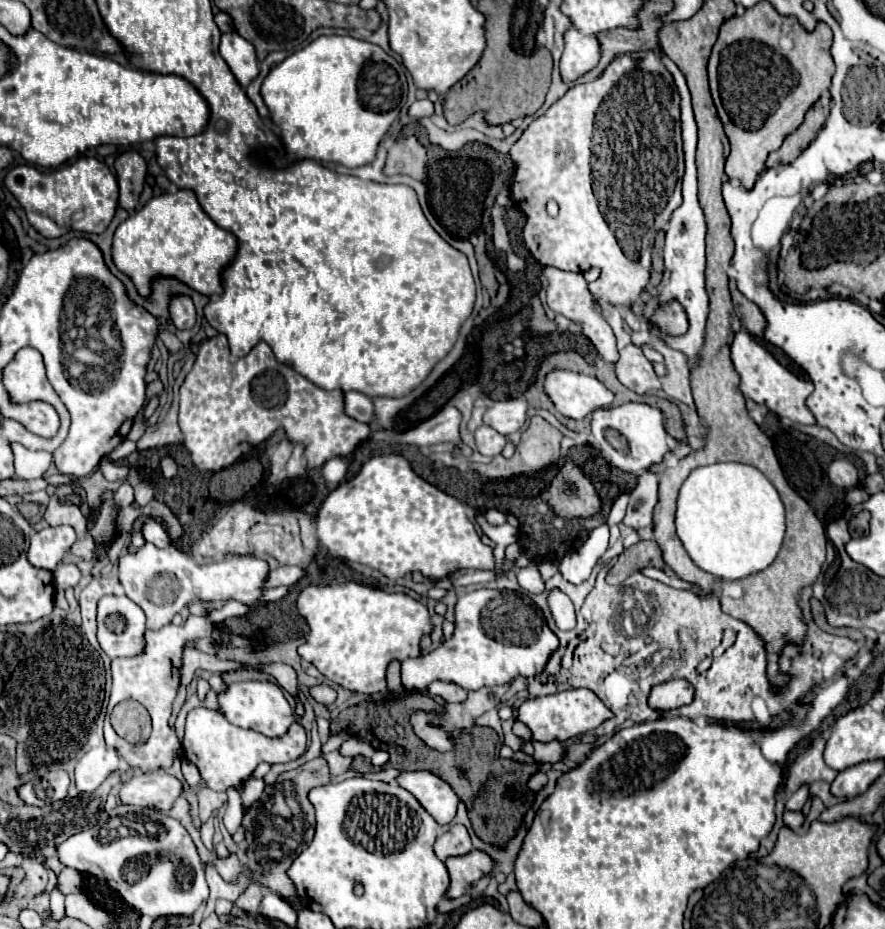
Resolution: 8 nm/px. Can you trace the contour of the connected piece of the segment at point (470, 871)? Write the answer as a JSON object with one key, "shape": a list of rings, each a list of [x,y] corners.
{"shape":[[[475,849],[467,855],[447,859],[445,865],[451,875],[447,897],[463,897],[475,881],[479,881],[483,875],[489,875],[495,869],[495,861],[487,853]]]}

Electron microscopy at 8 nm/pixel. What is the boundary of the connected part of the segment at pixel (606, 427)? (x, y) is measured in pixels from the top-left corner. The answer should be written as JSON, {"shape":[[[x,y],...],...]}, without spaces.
{"shape":[[[625,403],[619,407],[601,407],[591,415],[592,446],[597,449],[607,463],[629,471],[639,473],[663,459],[671,449],[667,433],[663,429],[663,415],[659,409],[653,409],[643,403]]]}

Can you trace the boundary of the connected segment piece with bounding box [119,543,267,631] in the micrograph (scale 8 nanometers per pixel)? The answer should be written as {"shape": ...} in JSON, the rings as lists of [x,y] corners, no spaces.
{"shape":[[[145,543],[137,553],[127,553],[119,557],[119,581],[125,587],[127,597],[137,603],[147,615],[147,629],[159,631],[169,625],[173,615],[181,611],[193,597],[207,603],[219,599],[237,599],[251,605],[261,595],[261,583],[267,577],[267,563],[255,557],[227,555],[223,561],[199,567],[187,553],[169,545],[167,549],[157,549]]]}

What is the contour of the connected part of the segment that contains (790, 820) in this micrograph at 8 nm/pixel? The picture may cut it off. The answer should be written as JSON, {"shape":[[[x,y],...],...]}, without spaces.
{"shape":[[[785,811],[783,813],[783,823],[785,823],[785,827],[789,827],[789,829],[793,829],[793,831],[797,831],[801,825],[803,825],[803,815],[801,815],[801,811]]]}

